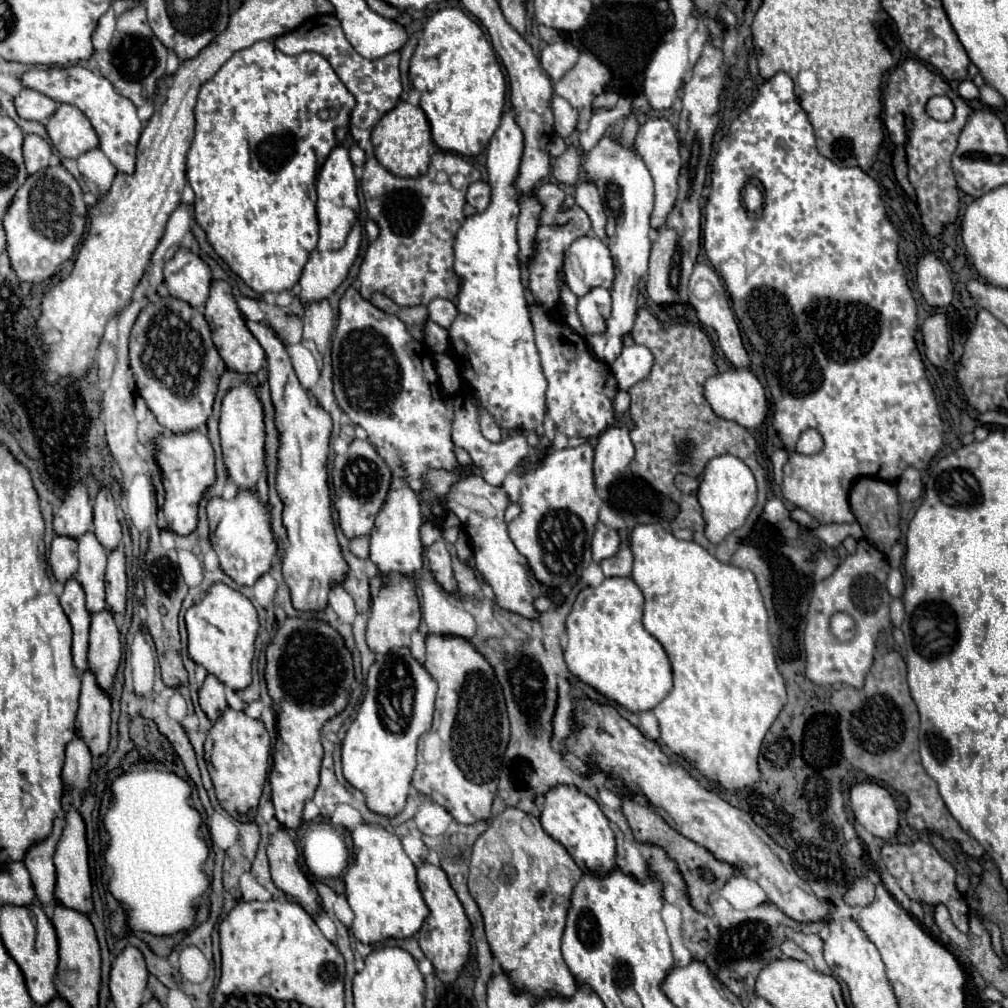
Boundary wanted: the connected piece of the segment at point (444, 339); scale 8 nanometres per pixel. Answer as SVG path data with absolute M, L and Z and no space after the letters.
M429 320L425 324L425 344L433 352L447 352L447 348L449 348L449 334L447 334L447 330Z

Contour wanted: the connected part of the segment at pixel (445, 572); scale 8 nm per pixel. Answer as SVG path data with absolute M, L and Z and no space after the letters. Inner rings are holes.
M439 540L433 546L429 546L427 558L429 558L429 566L431 566L435 580L447 592L455 592L455 580L453 580L453 570L451 570L451 554L449 554L449 548L445 546L445 542Z

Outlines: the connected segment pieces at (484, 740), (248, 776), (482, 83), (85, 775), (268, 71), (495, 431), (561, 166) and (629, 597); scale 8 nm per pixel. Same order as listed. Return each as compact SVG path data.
M427 636L427 660L425 668L439 684L437 700L435 700L435 716L433 726L427 734L419 738L417 748L417 770L413 772L413 786L439 806L445 806L449 814L459 824L475 824L479 820L487 820L491 814L491 802L497 792L499 772L503 764L503 754L509 742L509 722L505 712L505 700L501 686L493 674L493 668L487 660L461 636Z
M227 708L219 716L219 720L213 724L213 728L207 734L205 758L217 792L217 800L226 812L233 809L243 816L251 812L250 821L254 819L257 813L255 806L267 781L270 755L271 738L261 720L253 720L245 716L245 712L235 712L231 708Z
M458 7L435 12L425 24L411 68L435 144L447 152L477 156L501 122L507 90L501 66L477 21Z
M75 736L75 740L71 740L67 744L63 782L67 788L77 786L83 792L89 786L89 774L91 774L89 746L85 746L85 742L81 742L81 736Z
M255 42L251 48L239 50L235 52L221 68L219 72L201 86L199 92L199 100L195 106L195 120L197 120L197 132L195 132L195 140L191 144L191 150L187 154L187 180L195 192L195 220L197 224L205 230L207 242L213 246L213 250L221 256L221 260L237 274L241 276L241 280L255 290L257 294L279 294L283 290L291 290L301 276L301 270L305 266L305 262L309 260L311 250L317 244L319 238L319 222L317 222L317 192L315 192L315 178L317 178L317 168L319 168L319 158L317 158L317 146L325 144L325 156L329 154L329 150L333 146L337 146L337 134L335 130L339 128L341 122L341 130L349 132L349 114L355 106L355 98L353 94L345 88L345 84L339 80L339 76L333 72L331 64L315 52L303 52L297 56L289 56L283 54L281 50L277 50L271 42Z
M481 408L481 432L483 432L483 436L487 438L487 440L491 440L491 442L499 442L501 440L501 430L499 430L499 426L495 424L495 420Z
M569 146L563 156L555 158L553 176L559 182L575 184L577 178L579 178L579 168L581 168L581 154L579 154L579 150L575 146Z
M611 576L599 586L587 586L567 616L569 644L565 662L585 684L631 712L655 708L673 688L669 658L663 646L643 628L643 592L633 578Z

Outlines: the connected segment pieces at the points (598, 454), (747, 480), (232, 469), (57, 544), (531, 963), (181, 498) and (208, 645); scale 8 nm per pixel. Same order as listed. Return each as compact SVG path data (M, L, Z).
M611 426L607 428L595 446L595 486L607 488L613 484L631 464L633 460L633 444L629 440L627 426Z
M717 456L713 458L703 474L699 486L699 504L703 508L705 520L705 538L713 544L721 544L727 534L741 528L757 502L757 484L751 470L737 456Z
M241 384L237 388L231 388L223 398L221 408L221 448L223 448L223 460L229 472L229 478L237 484L239 490L257 490L257 482L261 476L261 470L265 468L263 458L263 444L265 444L265 430L263 430L263 408L259 398L255 396L253 388L247 384Z
M55 536L49 552L49 564L59 582L69 580L77 572L77 542L73 542L73 538Z
M505 808L475 840L469 892L483 914L491 952L513 984L531 996L575 992L575 978L561 956L561 936L569 896L581 874L565 846L553 840L537 818L517 808Z
M187 432L187 434L163 434L157 438L157 464L163 472L163 486L165 486L165 518L169 530L179 536L187 536L197 528L197 510L199 502L207 488L215 482L215 454L211 442L201 432Z
M213 584L207 596L191 606L185 614L189 632L189 656L195 664L201 664L209 674L217 676L225 686L239 692L251 684L253 642L259 630L259 618L255 606L241 592L227 584Z

